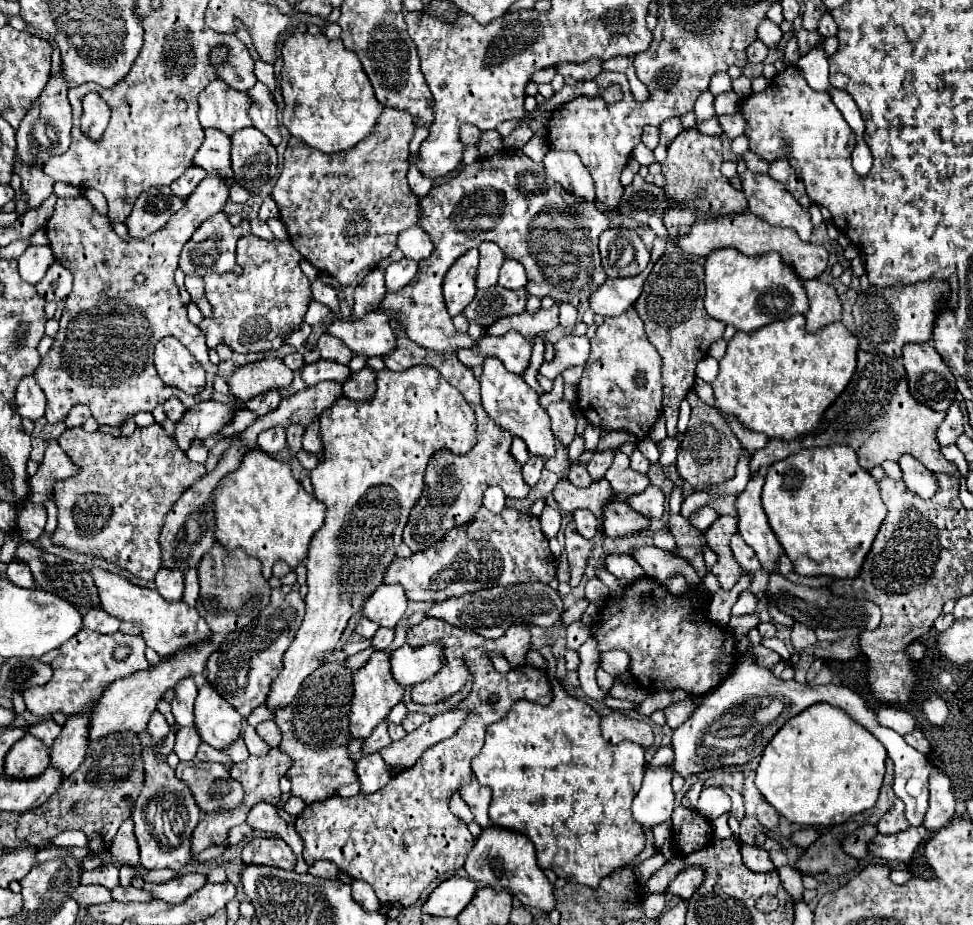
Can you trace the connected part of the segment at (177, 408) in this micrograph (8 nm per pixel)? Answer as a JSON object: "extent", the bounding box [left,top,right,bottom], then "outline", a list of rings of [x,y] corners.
{"extent":[164,398,186,422],"outline":[[[176,398],[166,400],[166,402],[164,402],[164,410],[166,410],[166,416],[168,416],[172,422],[178,422],[178,420],[182,418],[182,414],[186,412],[186,408],[182,406],[182,402],[176,400]]]}

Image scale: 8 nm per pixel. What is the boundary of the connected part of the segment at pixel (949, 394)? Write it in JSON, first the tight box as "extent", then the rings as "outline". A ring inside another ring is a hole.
{"extent":[902,342,956,412],"outline":[[[928,342],[906,344],[902,360],[910,394],[934,412],[946,412],[956,396],[956,378],[934,346]]]}

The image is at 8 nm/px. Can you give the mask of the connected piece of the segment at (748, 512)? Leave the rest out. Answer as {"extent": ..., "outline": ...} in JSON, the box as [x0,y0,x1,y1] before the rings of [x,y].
{"extent":[736,476,784,572],"outline":[[[750,476],[746,488],[736,496],[736,510],[738,510],[738,532],[740,536],[744,538],[744,542],[748,546],[754,548],[754,552],[758,554],[760,558],[760,564],[762,568],[766,568],[768,572],[774,572],[776,568],[776,562],[780,558],[780,554],[784,552],[768,524],[768,518],[764,514],[764,508],[762,508],[762,502],[760,502],[760,492],[762,492],[762,486],[764,486],[764,476]]]}

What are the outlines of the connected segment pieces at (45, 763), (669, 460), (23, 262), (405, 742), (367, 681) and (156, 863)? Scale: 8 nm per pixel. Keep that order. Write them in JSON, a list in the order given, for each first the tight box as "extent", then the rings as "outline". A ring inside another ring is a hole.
[{"extent":[4,734,50,780],"outline":[[[26,734],[6,754],[4,774],[18,780],[22,778],[30,780],[40,776],[48,766],[50,766],[48,748],[32,734]]]},{"extent":[658,438,678,466],"outline":[[[666,438],[666,440],[658,442],[658,450],[660,450],[660,464],[662,466],[672,466],[674,460],[676,460],[678,440],[675,438]]]},{"extent":[18,246,54,284],"outline":[[[30,246],[20,258],[18,258],[18,268],[22,280],[28,284],[36,284],[44,278],[46,270],[54,264],[54,254],[50,246]]]},{"extent":[380,710,466,774],"outline":[[[448,710],[438,714],[430,722],[406,734],[400,742],[392,742],[390,746],[382,748],[380,756],[386,760],[386,766],[390,766],[394,774],[400,774],[406,768],[412,768],[426,748],[454,736],[460,724],[464,724],[466,714],[466,710]]]},{"extent":[348,650,404,740],"outline":[[[376,650],[370,660],[352,674],[352,684],[354,684],[354,698],[352,698],[352,704],[350,704],[350,716],[348,716],[348,722],[350,722],[350,734],[354,740],[366,740],[372,730],[388,718],[390,710],[402,700],[402,694],[404,690],[394,682],[392,678],[392,672],[390,672],[390,654],[388,652],[382,652],[382,650]]]},{"extent":[130,710,202,872],"outline":[[[154,710],[148,722],[148,734],[152,736],[152,742],[146,748],[142,748],[144,786],[142,786],[142,792],[138,794],[138,800],[134,802],[130,818],[134,820],[134,834],[140,846],[140,864],[146,870],[170,868],[178,872],[180,868],[192,862],[190,840],[198,820],[202,818],[202,812],[198,804],[194,804],[194,796],[190,796],[190,788],[186,788],[186,784],[182,784],[182,780],[176,778],[176,772],[166,764],[166,760],[158,758],[156,748],[164,742],[168,732],[170,732],[170,726],[166,718],[158,710]],[[152,804],[154,804],[154,812],[152,816],[148,816],[148,806]]]}]

